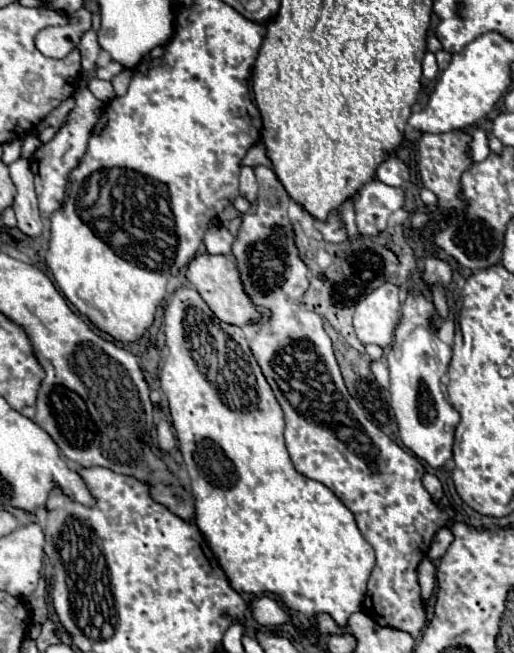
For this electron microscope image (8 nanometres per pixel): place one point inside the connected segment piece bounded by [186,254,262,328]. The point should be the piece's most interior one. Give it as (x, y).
(215, 277)

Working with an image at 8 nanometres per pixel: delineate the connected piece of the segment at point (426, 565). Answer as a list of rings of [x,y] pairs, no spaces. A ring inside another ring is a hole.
[[[424,558],[418,566],[418,580],[420,580],[420,586],[422,586],[422,598],[424,602],[428,602],[432,590],[434,590],[434,584],[436,584],[436,568],[432,564],[432,560]]]

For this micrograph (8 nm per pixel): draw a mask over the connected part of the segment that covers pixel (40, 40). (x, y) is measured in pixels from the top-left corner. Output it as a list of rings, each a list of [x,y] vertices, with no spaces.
[[[80,8],[78,12],[68,16],[68,24],[40,30],[36,36],[36,48],[48,58],[62,60],[72,50],[76,50],[78,42],[82,40],[82,34],[88,28],[90,28],[90,12],[86,8]]]

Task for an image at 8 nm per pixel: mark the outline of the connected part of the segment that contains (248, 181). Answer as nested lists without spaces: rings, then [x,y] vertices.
[[[244,166],[240,172],[240,196],[244,196],[250,204],[256,202],[258,196],[258,182],[254,176],[254,168]]]

